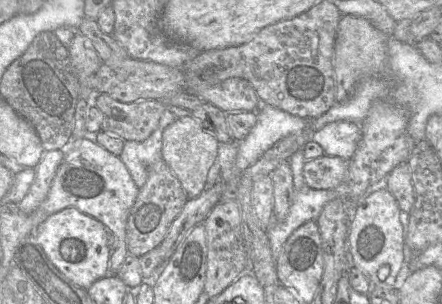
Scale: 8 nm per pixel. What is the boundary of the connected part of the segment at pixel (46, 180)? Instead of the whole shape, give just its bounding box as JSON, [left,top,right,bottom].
[18,150,63,214]

